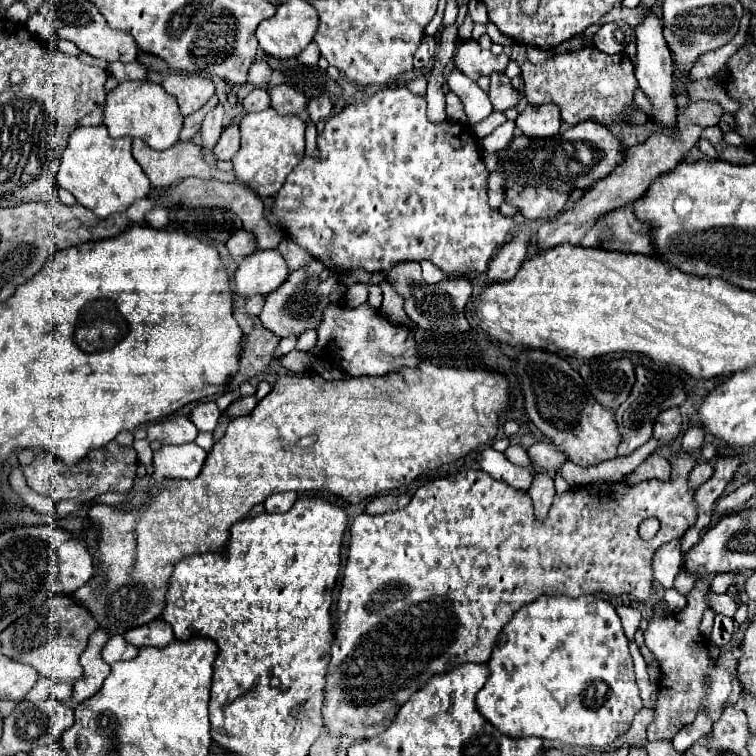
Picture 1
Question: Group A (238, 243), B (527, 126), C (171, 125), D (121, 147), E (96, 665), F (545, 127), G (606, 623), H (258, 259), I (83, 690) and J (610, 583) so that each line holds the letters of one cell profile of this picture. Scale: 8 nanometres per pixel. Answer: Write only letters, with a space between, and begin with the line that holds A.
A
B F
C
D
E I
G
H
J

